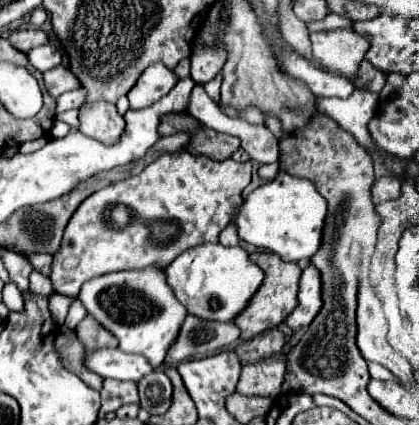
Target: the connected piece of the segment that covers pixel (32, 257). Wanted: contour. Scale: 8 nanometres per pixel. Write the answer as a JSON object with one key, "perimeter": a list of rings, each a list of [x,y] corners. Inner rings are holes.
{"perimeter":[[[23,253],[29,263],[37,269],[45,269],[45,273],[49,273],[49,263],[51,263],[51,257],[49,255],[43,255],[43,253]]]}

